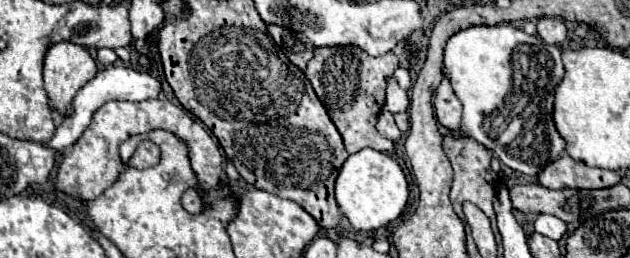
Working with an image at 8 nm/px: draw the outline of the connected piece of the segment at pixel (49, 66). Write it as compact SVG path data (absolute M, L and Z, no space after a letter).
M55 43L49 47L49 51L45 55L43 75L45 75L45 91L49 97L49 109L57 121L71 115L71 111L73 111L71 103L73 103L75 93L87 81L91 81L95 77L95 73L97 73L97 65L85 47L79 47L73 43Z

